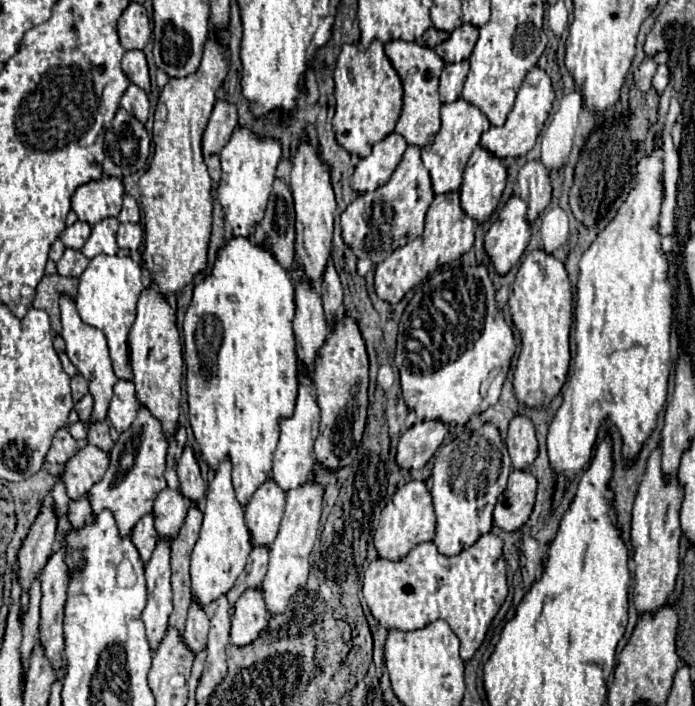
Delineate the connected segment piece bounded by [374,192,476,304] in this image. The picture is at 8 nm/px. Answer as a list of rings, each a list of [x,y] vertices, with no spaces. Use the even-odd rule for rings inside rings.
[[[458,192],[438,194],[426,214],[426,228],[422,236],[394,250],[384,262],[376,266],[376,280],[374,280],[376,294],[386,302],[392,304],[400,302],[408,290],[420,284],[438,266],[452,262],[460,258],[464,252],[468,252],[474,244],[474,230],[476,230],[476,222],[462,210],[460,194]]]

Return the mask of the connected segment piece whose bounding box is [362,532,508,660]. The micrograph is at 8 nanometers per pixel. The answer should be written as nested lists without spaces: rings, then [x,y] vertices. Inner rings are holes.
[[[488,532],[458,556],[444,556],[434,542],[424,542],[398,562],[376,558],[366,568],[362,592],[370,612],[384,628],[416,630],[438,618],[446,620],[460,638],[460,656],[470,660],[484,642],[508,594],[502,540],[494,532]]]

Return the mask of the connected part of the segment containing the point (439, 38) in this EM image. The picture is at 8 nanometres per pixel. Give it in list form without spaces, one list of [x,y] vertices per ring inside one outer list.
[[[432,26],[432,28],[428,28],[428,30],[426,30],[426,44],[428,44],[430,48],[434,48],[436,44],[444,42],[444,40],[446,40],[448,36],[450,36],[448,32],[442,32],[442,30],[436,30],[436,28]]]

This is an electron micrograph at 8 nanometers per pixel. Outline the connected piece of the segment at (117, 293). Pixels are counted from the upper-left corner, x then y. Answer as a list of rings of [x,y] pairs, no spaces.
[[[100,254],[90,260],[88,268],[80,276],[78,296],[76,296],[76,310],[82,322],[98,328],[108,338],[110,358],[114,366],[114,374],[122,380],[132,378],[132,368],[128,362],[128,334],[130,326],[136,320],[136,302],[144,290],[142,280],[142,266],[134,262],[130,256],[106,256]]]

